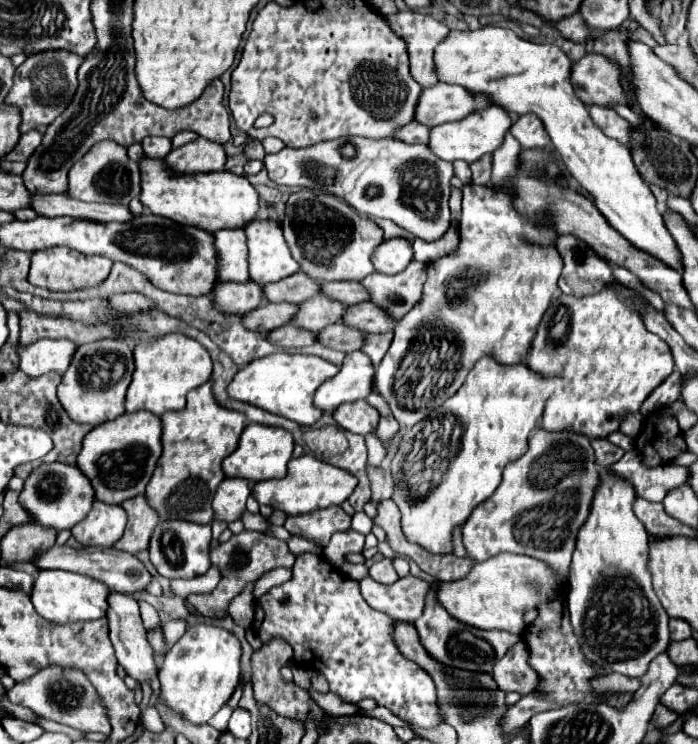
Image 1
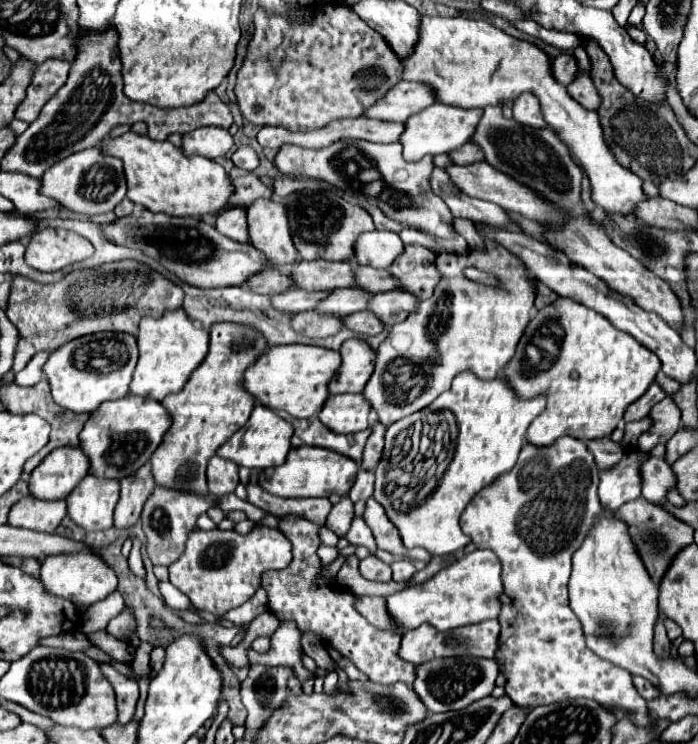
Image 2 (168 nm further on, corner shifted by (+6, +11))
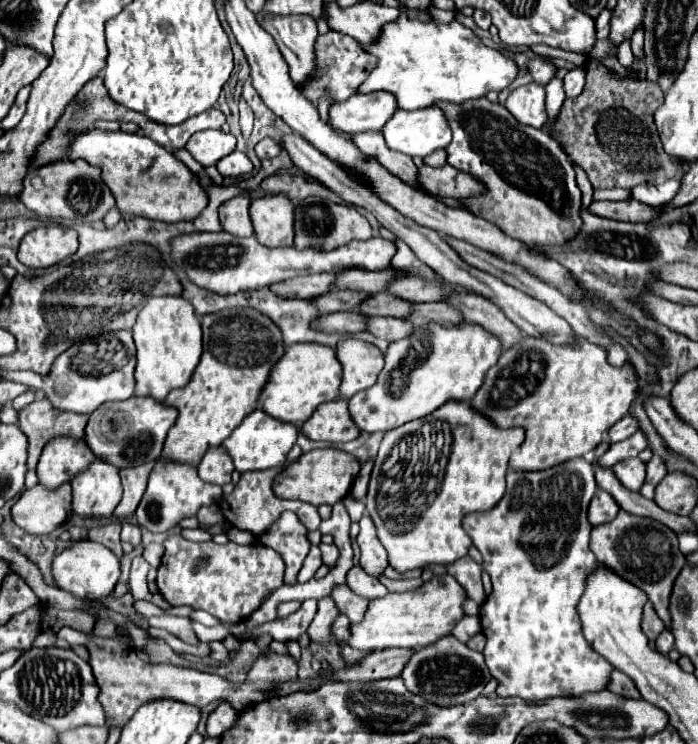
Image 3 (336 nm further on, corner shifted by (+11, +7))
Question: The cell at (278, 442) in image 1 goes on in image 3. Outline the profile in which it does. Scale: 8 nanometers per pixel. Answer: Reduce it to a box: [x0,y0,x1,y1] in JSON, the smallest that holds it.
[222,409,298,473]

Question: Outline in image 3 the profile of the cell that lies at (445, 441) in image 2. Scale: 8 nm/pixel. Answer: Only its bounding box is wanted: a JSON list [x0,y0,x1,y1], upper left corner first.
[366,401,524,575]

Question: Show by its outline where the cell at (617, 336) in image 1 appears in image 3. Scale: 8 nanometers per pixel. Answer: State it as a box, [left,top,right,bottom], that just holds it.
[470,335,638,471]

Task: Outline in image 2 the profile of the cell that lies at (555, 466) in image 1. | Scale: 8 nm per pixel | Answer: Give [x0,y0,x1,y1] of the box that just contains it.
[461,437,657,727]

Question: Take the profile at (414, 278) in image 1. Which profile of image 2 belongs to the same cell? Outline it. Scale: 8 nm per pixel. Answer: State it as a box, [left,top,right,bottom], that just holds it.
[389,245,439,299]

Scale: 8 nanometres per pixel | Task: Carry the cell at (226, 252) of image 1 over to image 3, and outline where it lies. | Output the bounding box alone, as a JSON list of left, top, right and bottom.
[220,195,254,237]

